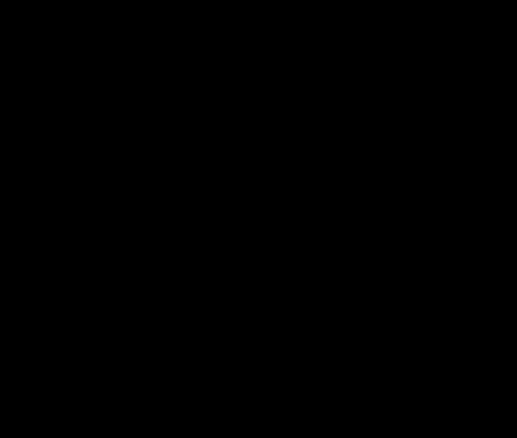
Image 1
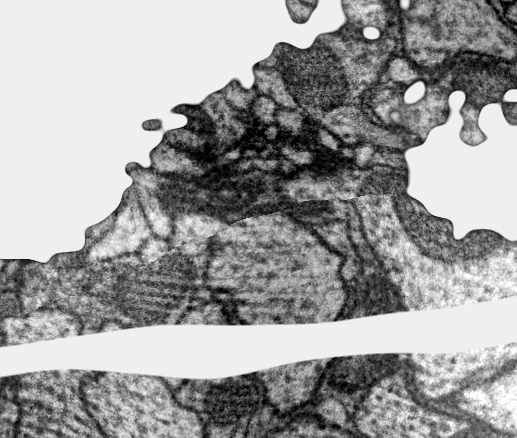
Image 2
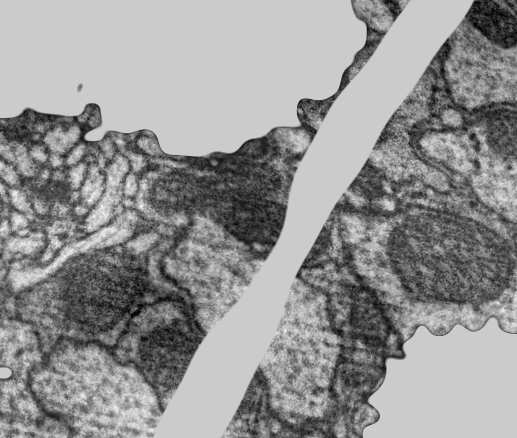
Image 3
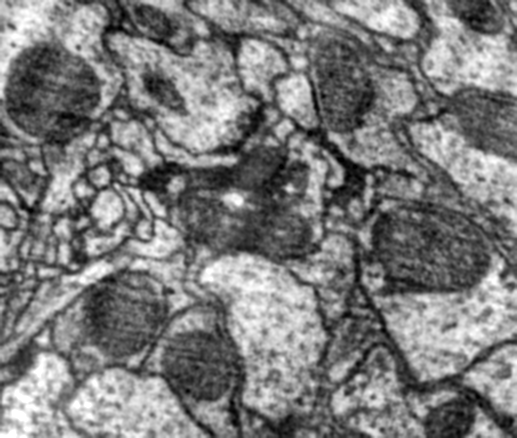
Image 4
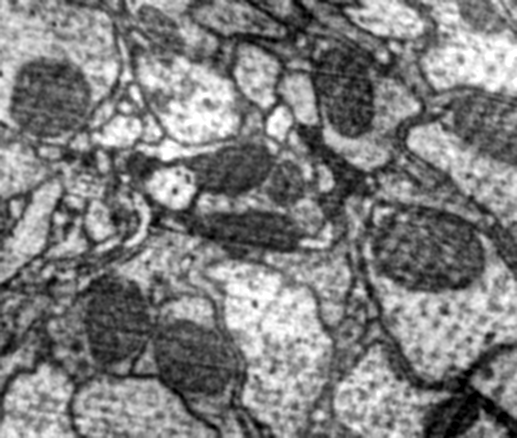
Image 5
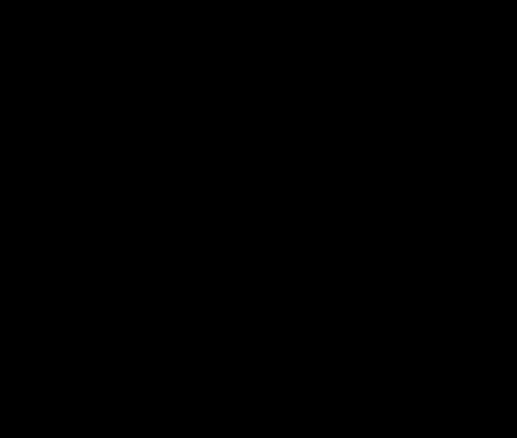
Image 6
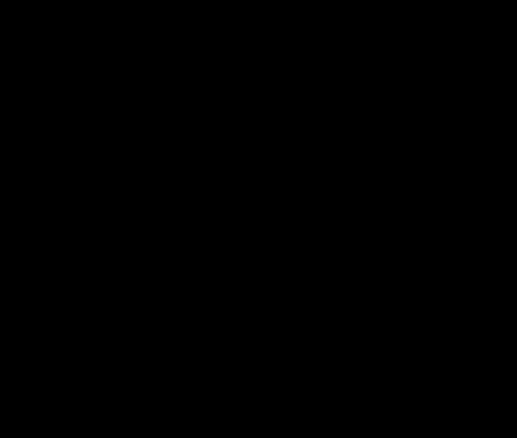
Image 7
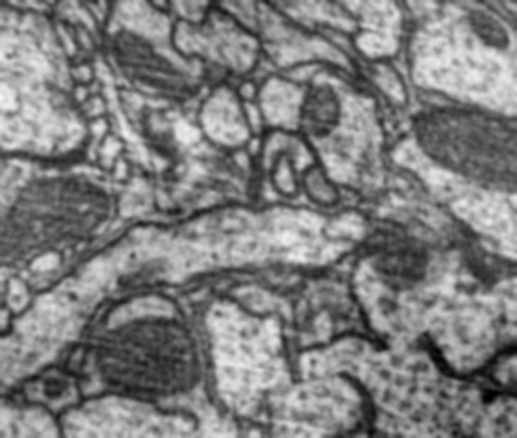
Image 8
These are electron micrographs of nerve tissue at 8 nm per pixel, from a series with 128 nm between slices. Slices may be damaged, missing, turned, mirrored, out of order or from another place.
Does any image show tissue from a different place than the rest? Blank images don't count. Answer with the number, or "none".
none

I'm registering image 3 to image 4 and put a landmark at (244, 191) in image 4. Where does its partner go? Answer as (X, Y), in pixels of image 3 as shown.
(215, 175)

